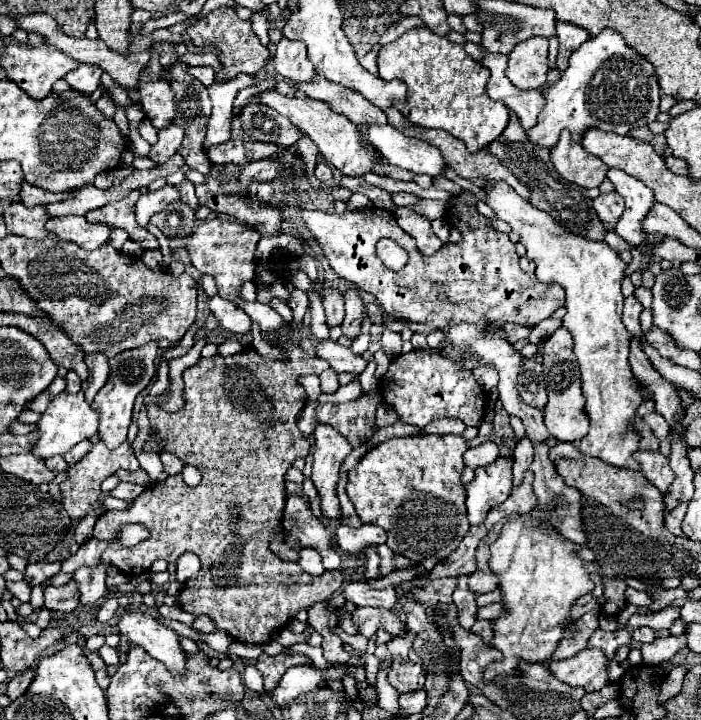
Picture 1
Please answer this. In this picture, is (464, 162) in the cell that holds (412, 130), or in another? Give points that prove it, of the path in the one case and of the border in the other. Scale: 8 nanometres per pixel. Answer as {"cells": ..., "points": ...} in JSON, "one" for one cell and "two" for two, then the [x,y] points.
{"cells":"one","points":[[421,132]]}

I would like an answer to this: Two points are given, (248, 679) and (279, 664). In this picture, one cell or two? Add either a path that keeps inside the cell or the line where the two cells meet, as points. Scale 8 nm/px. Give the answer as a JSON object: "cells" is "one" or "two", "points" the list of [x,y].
{"cells":"two","points":[[253,663],[255,664],[255,667],[257,667],[257,669],[261,672],[262,678],[264,679],[264,691]]}

